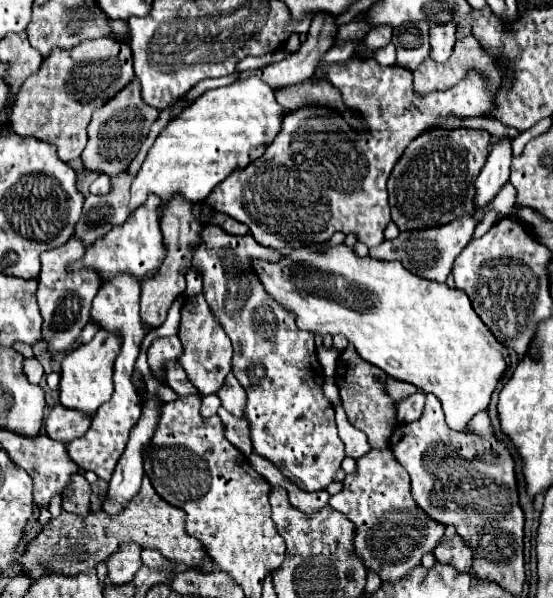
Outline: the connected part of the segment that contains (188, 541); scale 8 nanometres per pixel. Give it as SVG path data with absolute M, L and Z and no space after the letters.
M144 477L140 493L118 517L108 517L104 511L98 511L82 519L78 515L62 511L62 515L50 519L42 533L26 547L18 563L30 571L34 579L38 579L44 571L64 571L64 575L74 575L86 569L94 569L98 561L108 559L122 543L130 541L138 543L144 549L156 549L164 557L192 569L198 569L202 561L208 559L204 545L184 531L184 511L172 507L170 503L164 503L164 499L154 491L150 479Z

